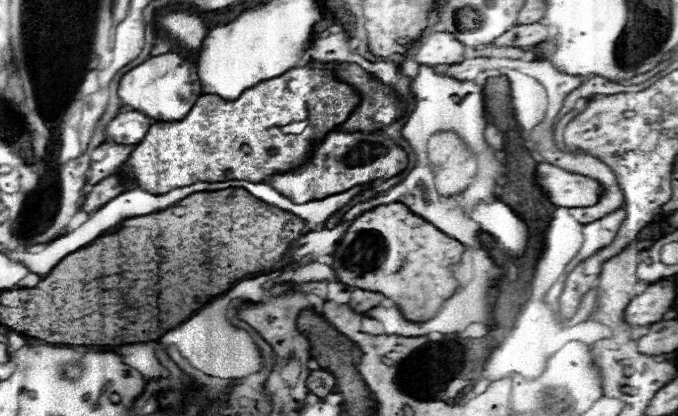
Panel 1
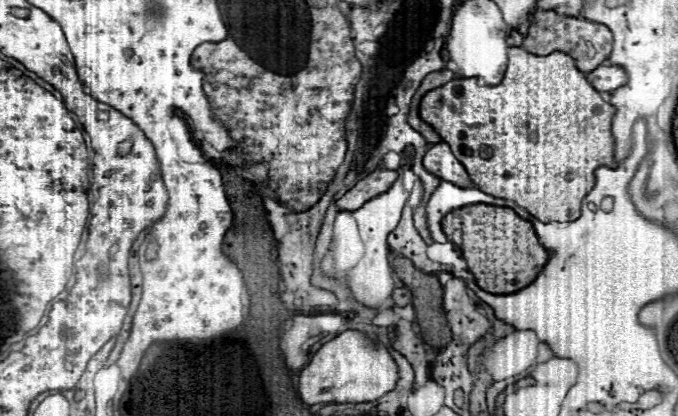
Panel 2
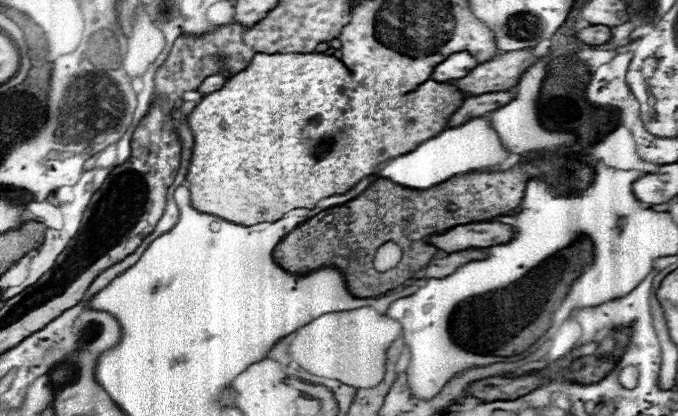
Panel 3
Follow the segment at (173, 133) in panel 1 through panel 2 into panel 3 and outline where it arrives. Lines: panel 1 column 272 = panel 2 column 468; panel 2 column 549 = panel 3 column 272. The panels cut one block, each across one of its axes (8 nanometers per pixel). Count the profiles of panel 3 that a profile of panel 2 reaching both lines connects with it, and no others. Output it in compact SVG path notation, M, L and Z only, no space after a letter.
M300 52L256 54L244 72L230 76L220 90L210 92L208 96L202 96L200 104L186 118L188 128L194 134L192 160L190 160L188 174L186 174L186 186L190 190L192 206L198 212L214 214L214 216L220 216L220 218L234 222L234 224L258 224L260 220L280 220L290 210L314 208L322 198L348 192L362 178L376 172L376 168L380 164L386 164L388 160L392 160L396 156L408 154L418 144L422 144L424 140L438 136L446 128L448 116L452 116L452 112L456 112L456 108L460 106L460 100L466 98L466 94L456 92L452 86L448 86L444 82L434 82L434 80L426 80L416 90L398 96L390 96L386 90L381 90L381 83L377 84L379 85L374 85L373 80L370 83L364 73L361 75L360 73L348 72L348 68L344 68L344 64L338 58L328 56L328 54L300 54Z

